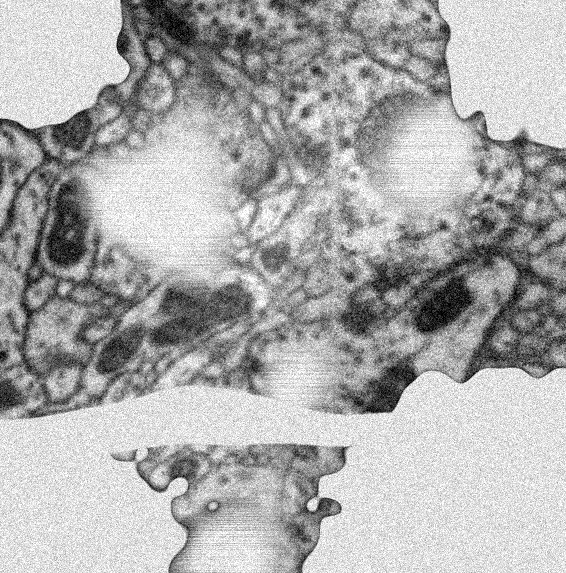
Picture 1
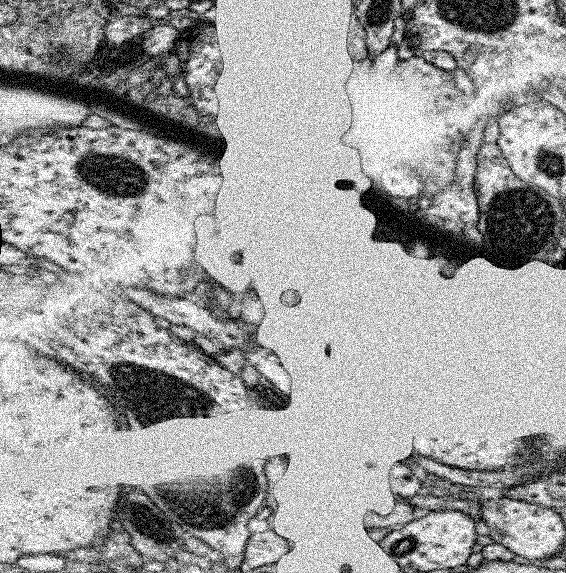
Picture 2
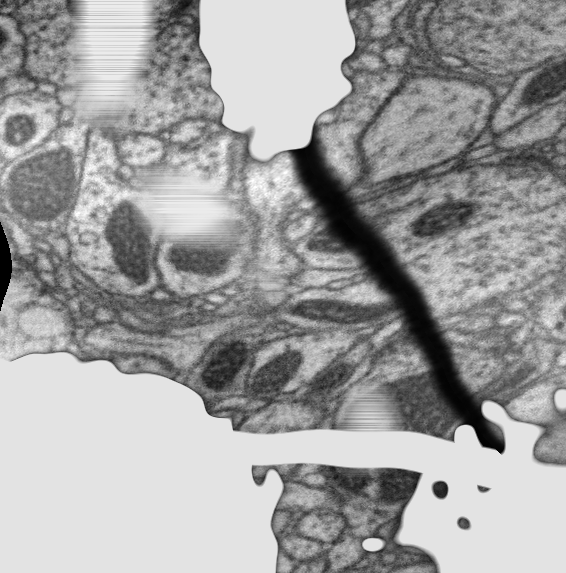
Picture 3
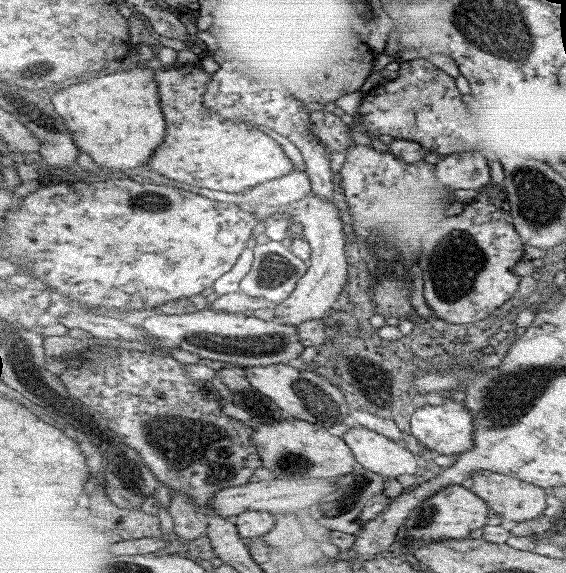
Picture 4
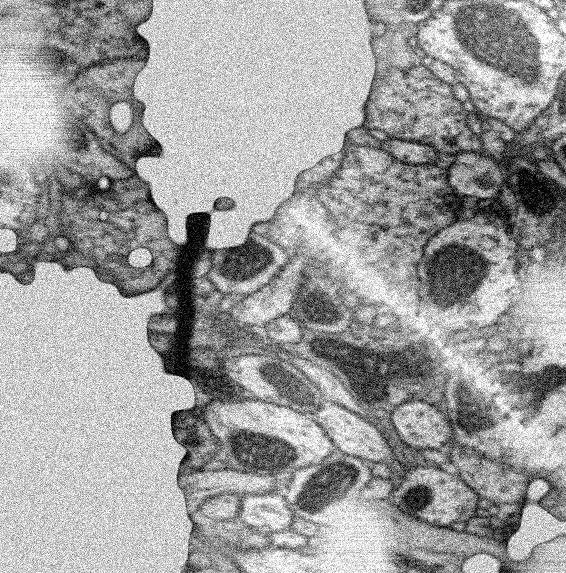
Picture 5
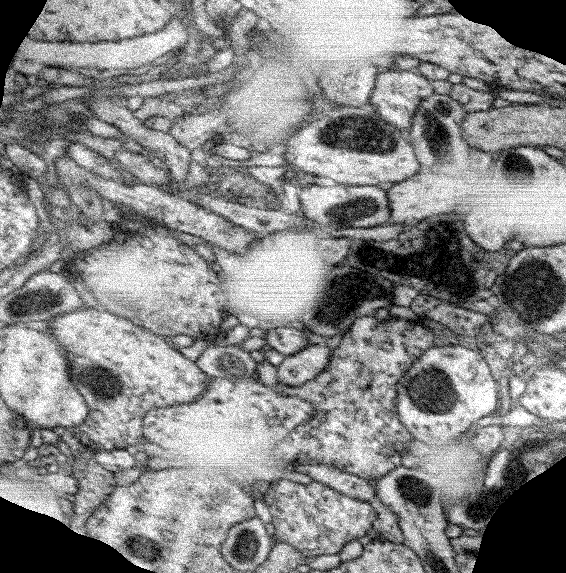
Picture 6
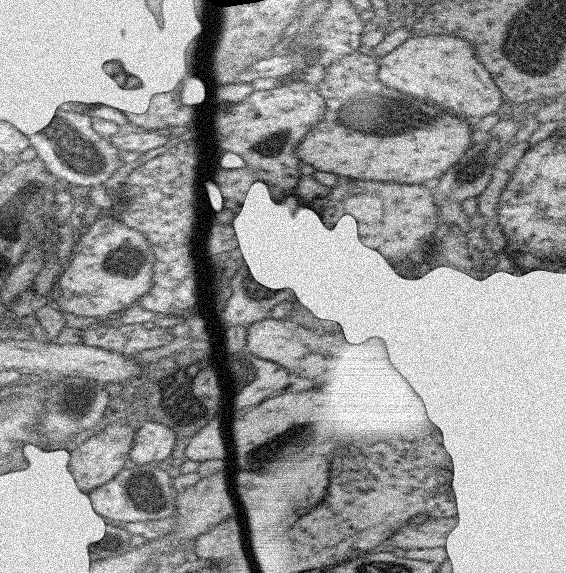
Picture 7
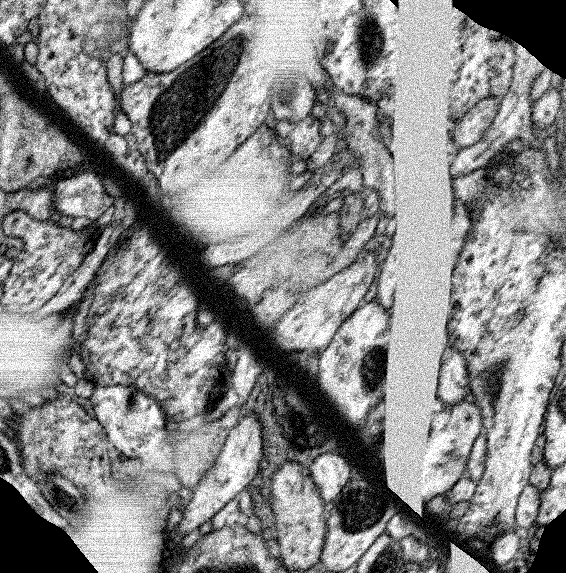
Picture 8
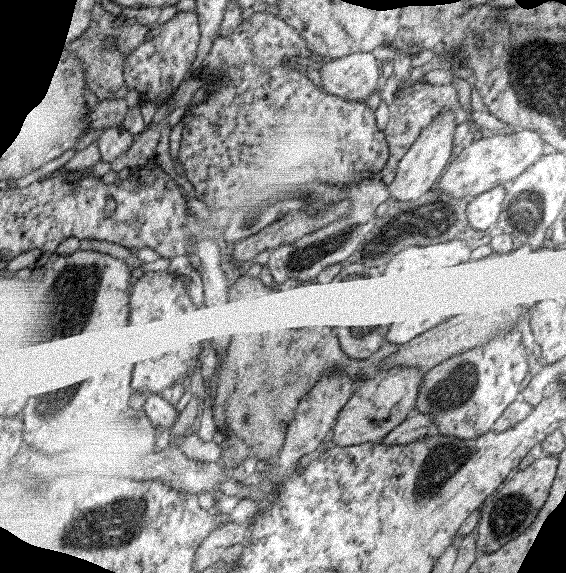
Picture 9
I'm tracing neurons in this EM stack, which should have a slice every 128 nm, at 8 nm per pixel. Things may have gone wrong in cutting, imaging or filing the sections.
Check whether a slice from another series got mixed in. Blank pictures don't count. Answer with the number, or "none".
1

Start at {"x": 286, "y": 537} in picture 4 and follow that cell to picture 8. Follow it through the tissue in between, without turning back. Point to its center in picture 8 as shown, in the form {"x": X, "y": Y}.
{"x": 432, "y": 442}

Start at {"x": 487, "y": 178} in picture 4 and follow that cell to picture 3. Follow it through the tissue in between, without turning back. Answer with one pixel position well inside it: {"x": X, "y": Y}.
{"x": 135, "y": 150}

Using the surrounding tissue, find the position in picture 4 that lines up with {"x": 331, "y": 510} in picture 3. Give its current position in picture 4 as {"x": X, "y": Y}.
{"x": 251, "y": 508}

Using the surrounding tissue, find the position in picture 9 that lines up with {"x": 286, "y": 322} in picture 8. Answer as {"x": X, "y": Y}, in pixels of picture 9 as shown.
{"x": 319, "y": 362}

